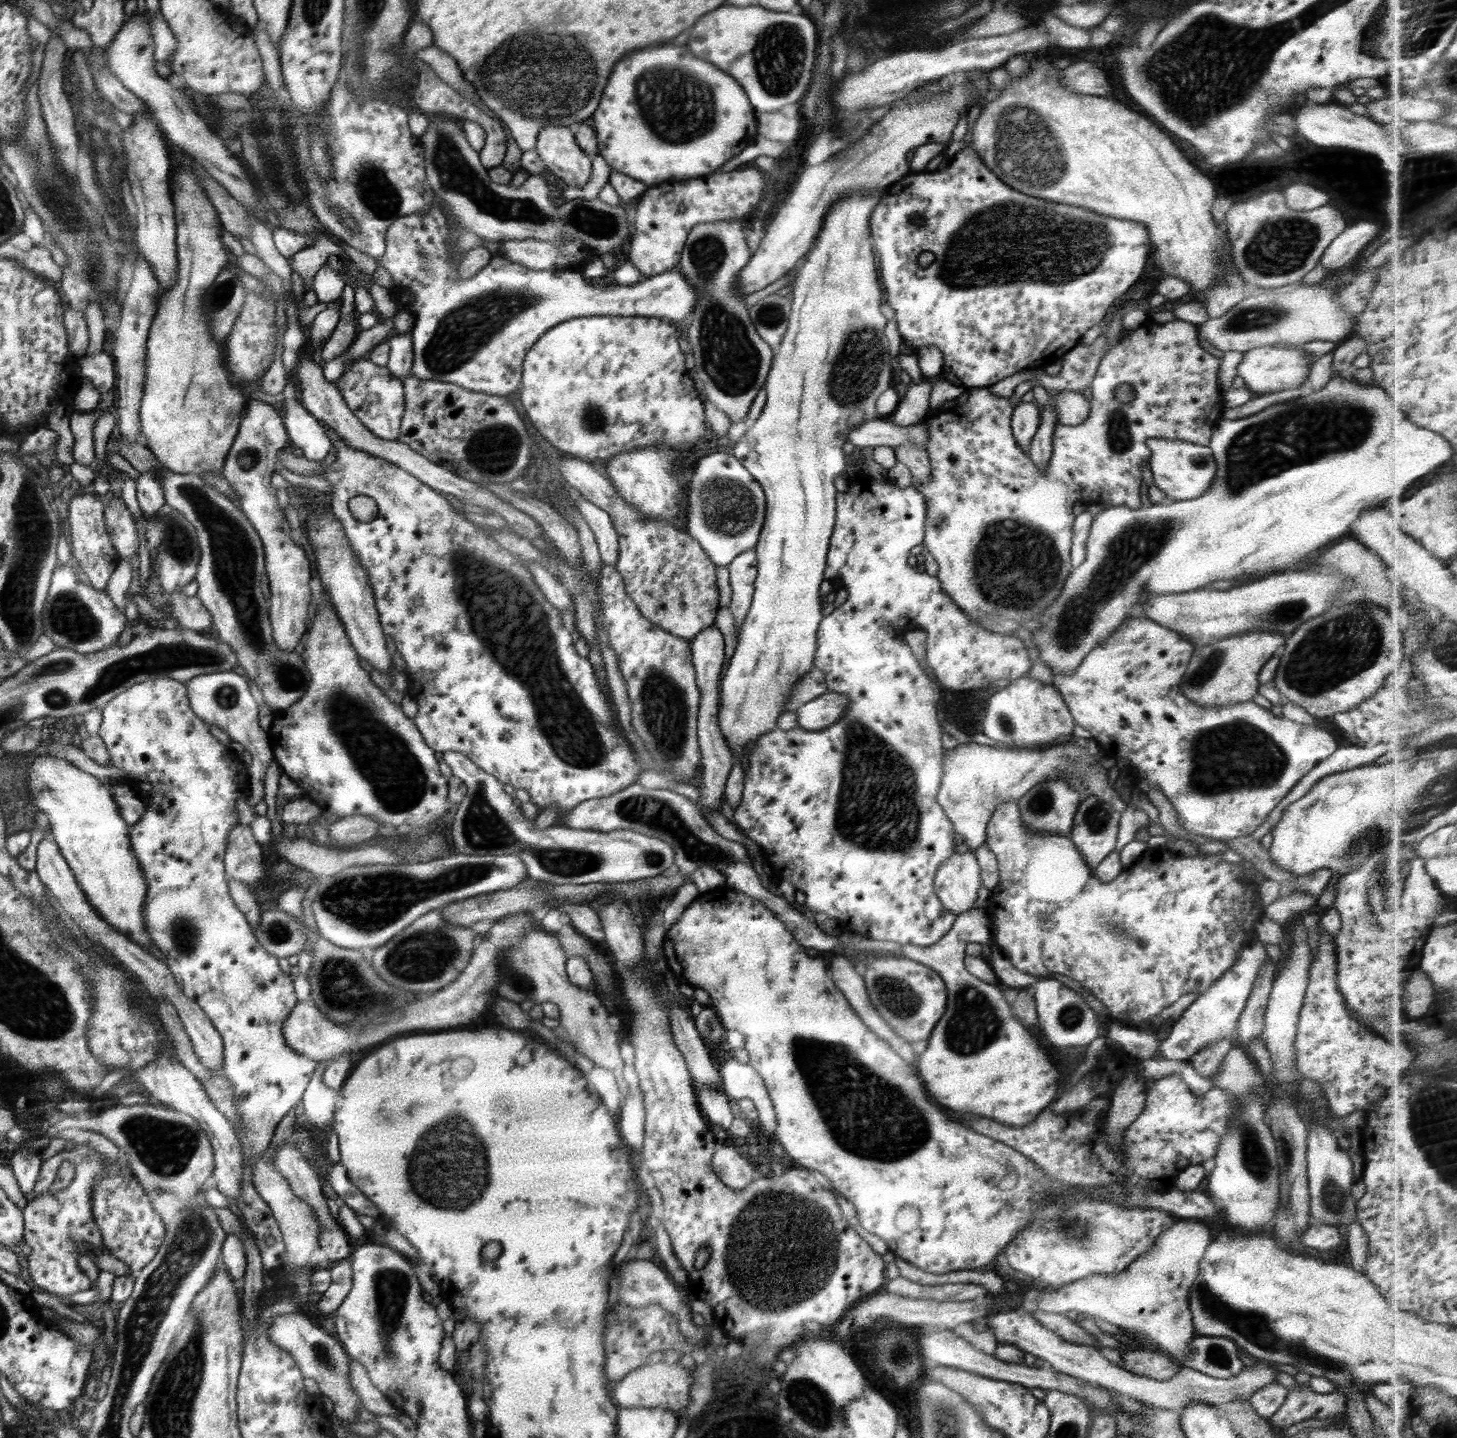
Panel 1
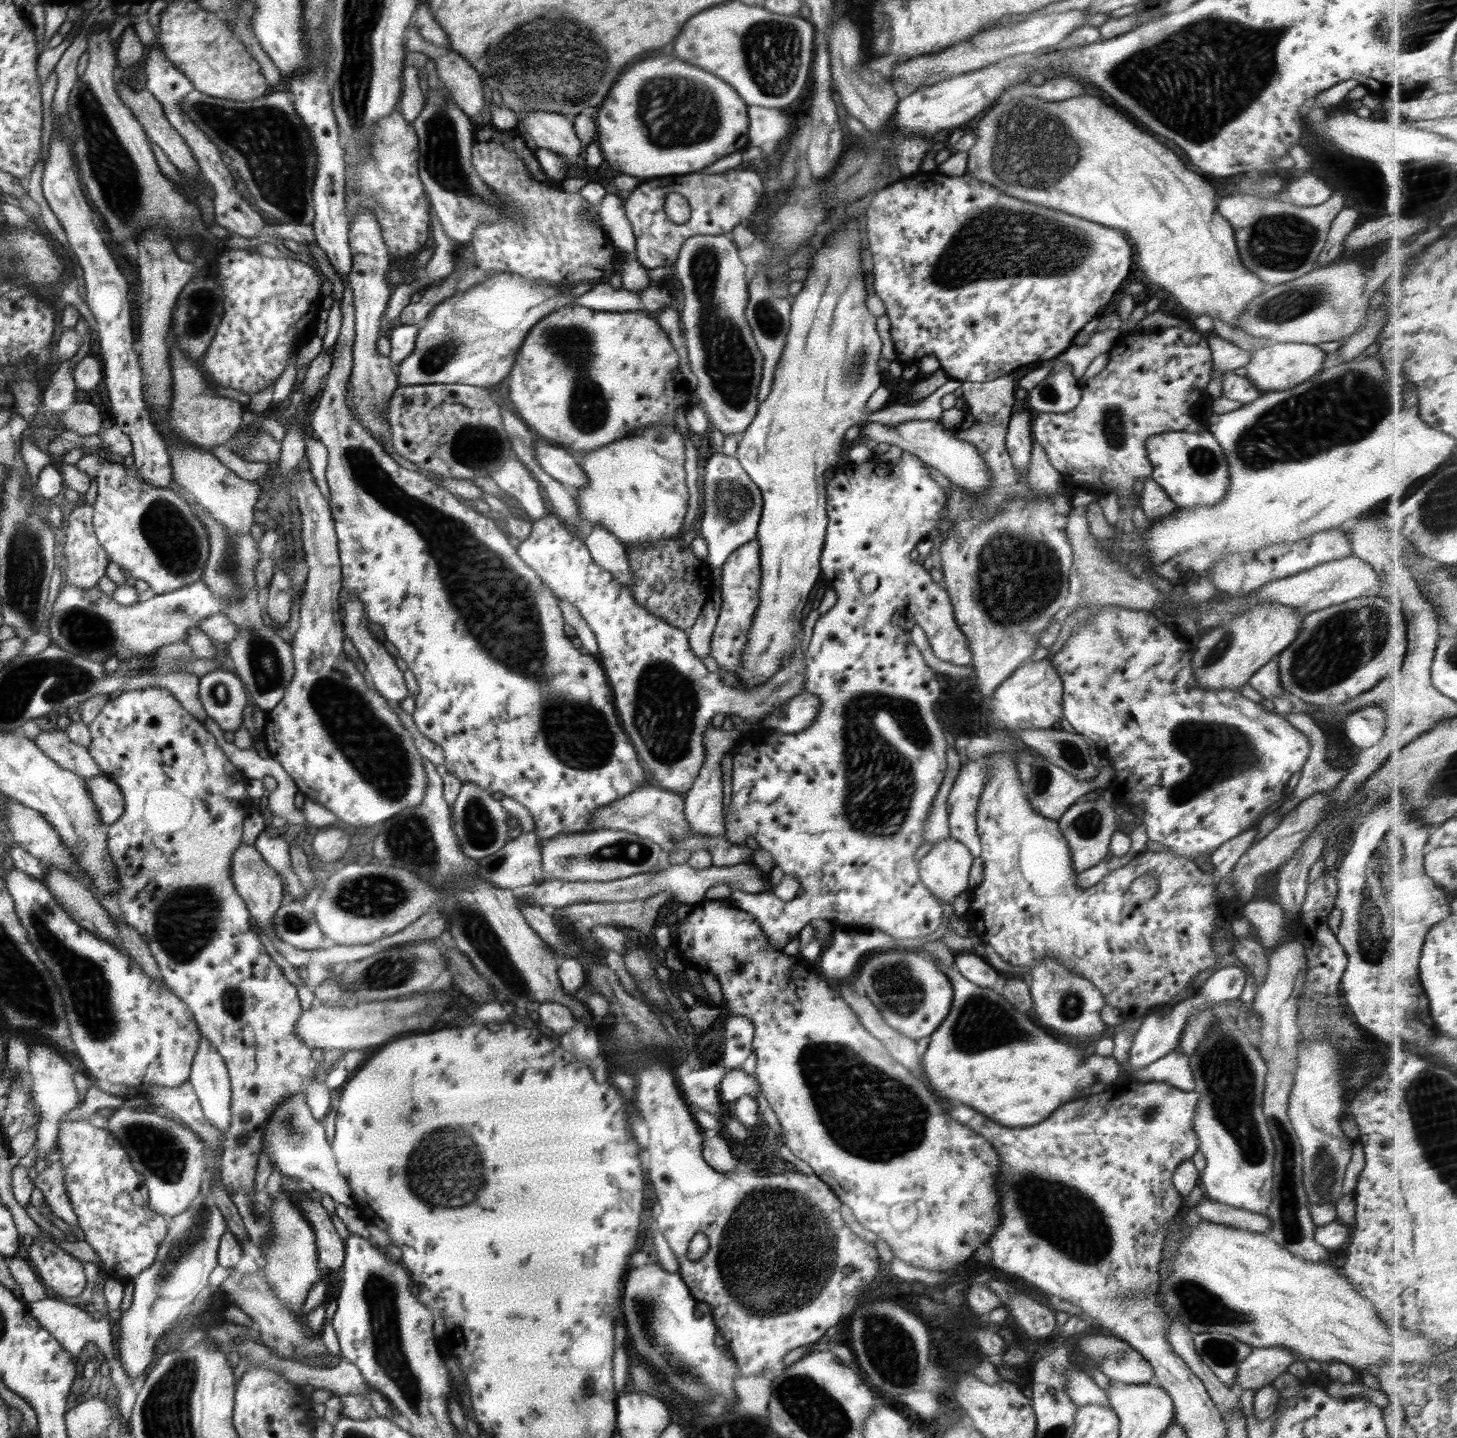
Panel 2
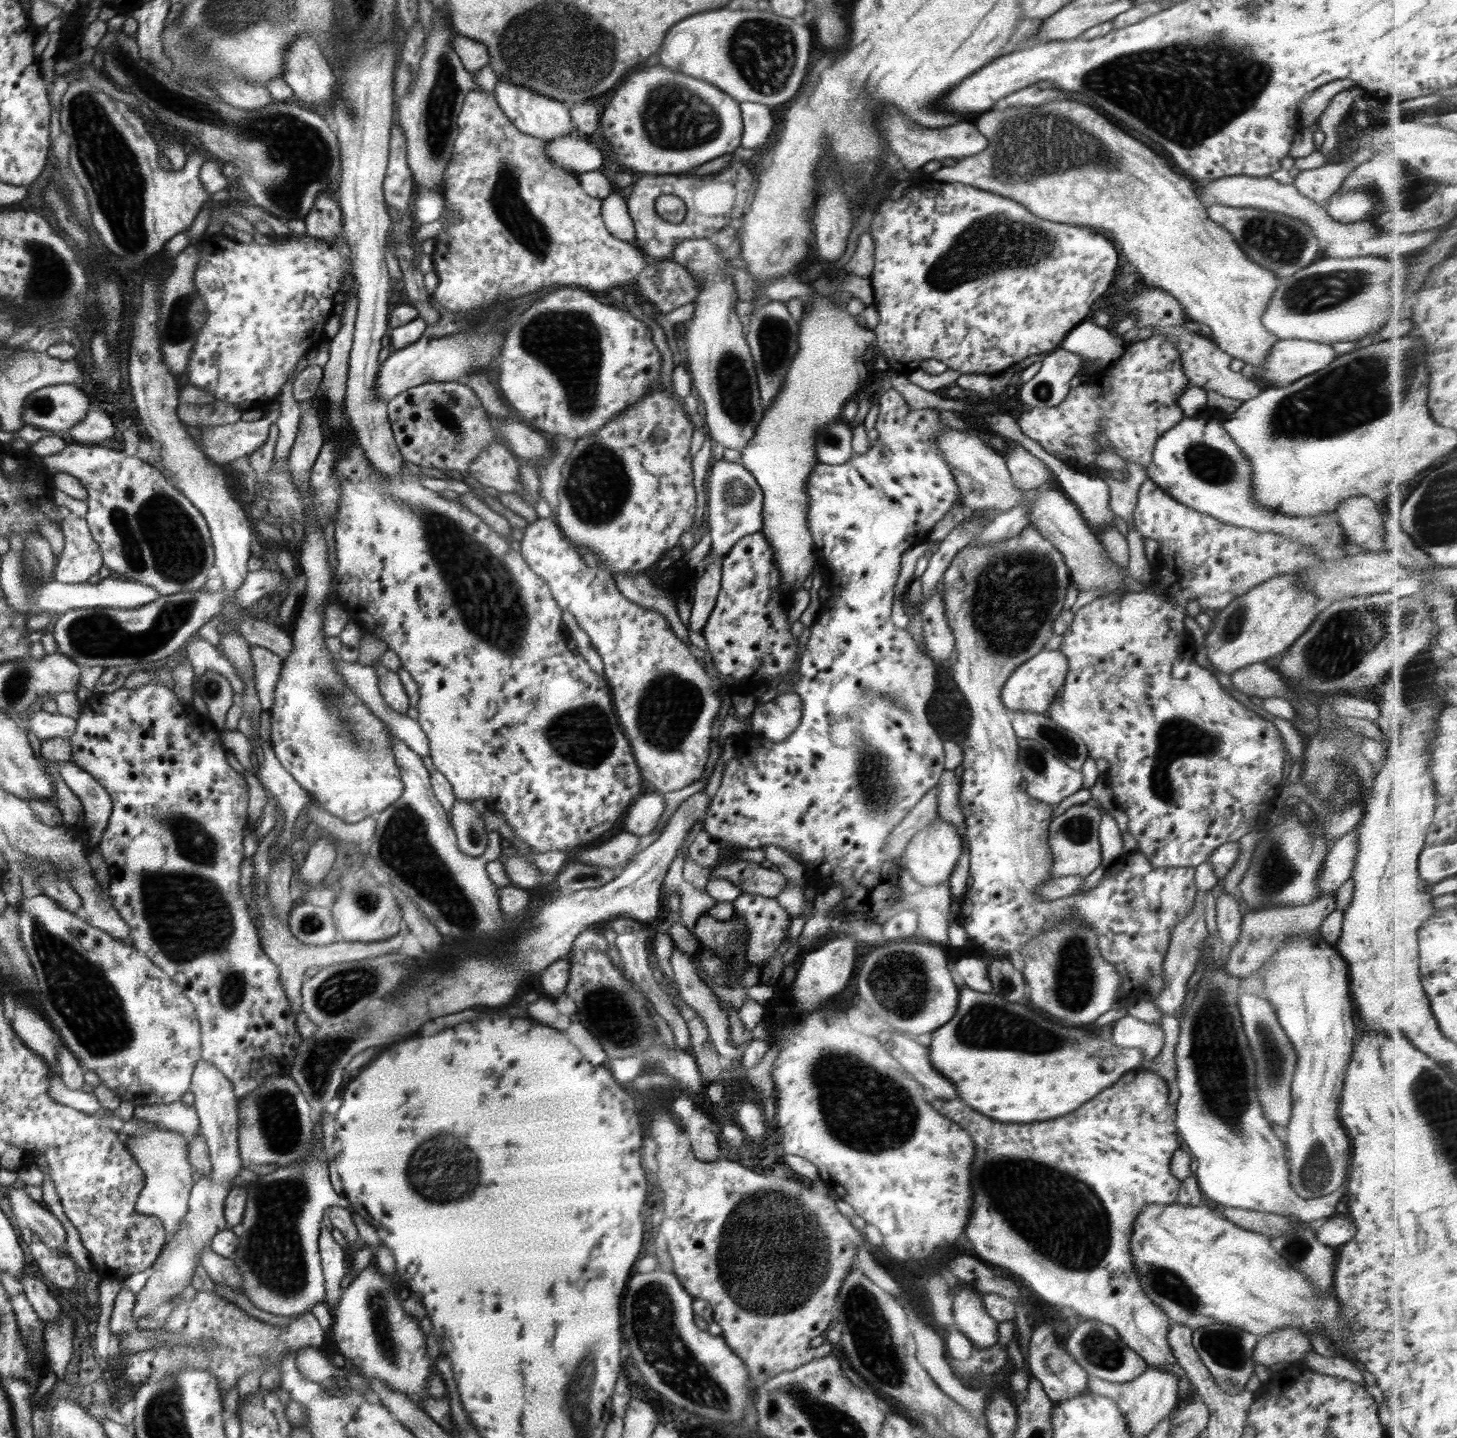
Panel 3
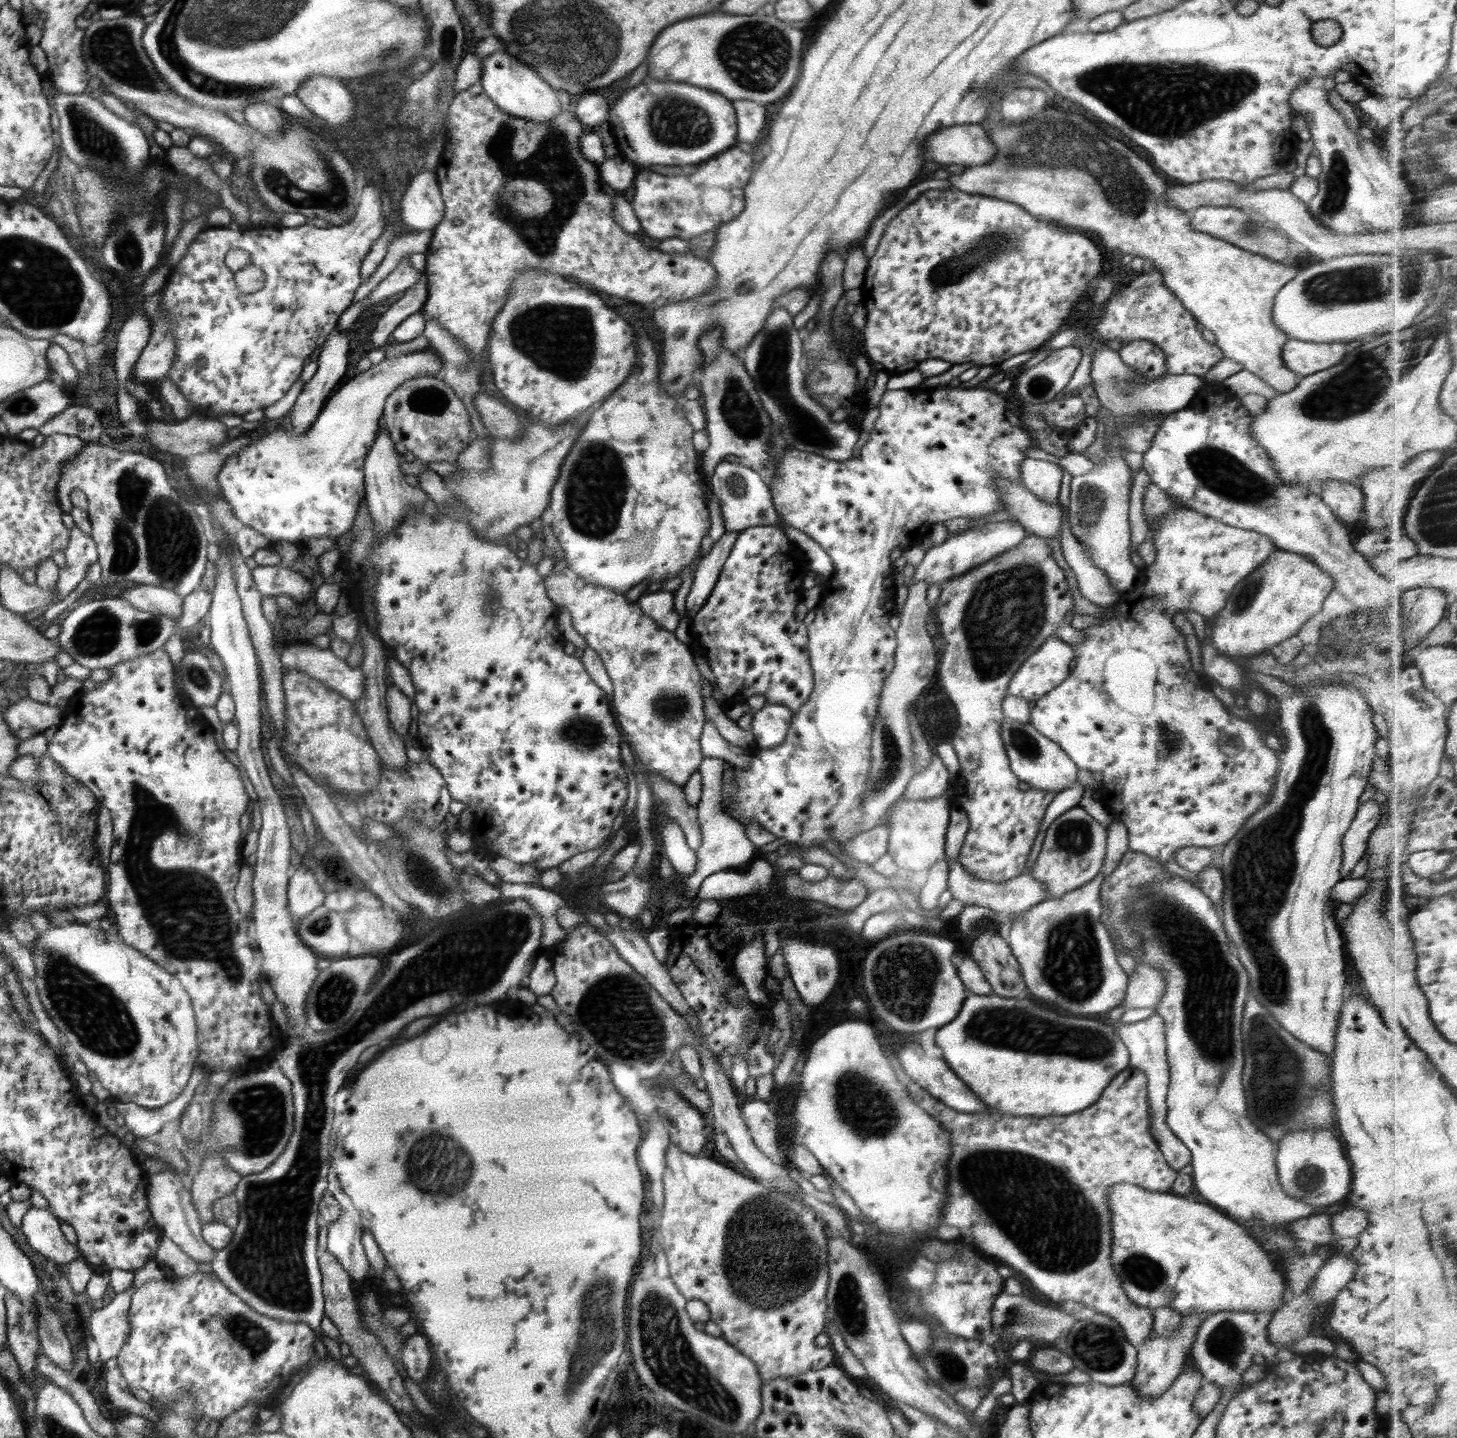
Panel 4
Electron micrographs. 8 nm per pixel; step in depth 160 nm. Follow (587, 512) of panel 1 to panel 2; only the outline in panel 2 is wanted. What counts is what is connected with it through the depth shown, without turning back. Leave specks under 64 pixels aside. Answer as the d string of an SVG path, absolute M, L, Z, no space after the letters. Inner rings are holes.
M596 525L585 532L583 539L593 561L599 567L611 572L616 581L629 588L631 568L625 546L618 540L618 537L609 533L604 527Z

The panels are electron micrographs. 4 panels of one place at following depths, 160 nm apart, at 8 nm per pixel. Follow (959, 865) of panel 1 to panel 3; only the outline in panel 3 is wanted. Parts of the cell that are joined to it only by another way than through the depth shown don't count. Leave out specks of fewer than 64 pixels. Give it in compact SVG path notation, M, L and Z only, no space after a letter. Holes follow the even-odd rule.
M935 818L935 822L929 828L917 832L907 844L905 854L902 854L903 867L908 870L912 878L921 886L936 886L943 882L949 883L950 875L955 869L960 858L963 846L961 836L953 824L947 819Z

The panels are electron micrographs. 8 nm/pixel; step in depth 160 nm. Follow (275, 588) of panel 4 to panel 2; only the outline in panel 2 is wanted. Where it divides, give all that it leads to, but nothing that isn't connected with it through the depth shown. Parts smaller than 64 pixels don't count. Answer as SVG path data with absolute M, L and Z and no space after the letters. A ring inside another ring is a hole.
M200 580L190 586L147 598L130 606L118 604L100 589L81 589L63 582L48 621L47 632L53 644L65 652L100 662L113 656L119 663L132 656L154 656L176 642L186 642L187 630L199 628L207 616L222 613L229 600L212 594Z

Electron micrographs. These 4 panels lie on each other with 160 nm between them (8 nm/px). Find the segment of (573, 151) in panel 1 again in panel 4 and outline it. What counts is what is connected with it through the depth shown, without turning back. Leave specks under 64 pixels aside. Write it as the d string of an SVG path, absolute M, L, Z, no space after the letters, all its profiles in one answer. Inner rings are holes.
M496 51L482 58L482 76L480 84L496 107L506 114L527 118L533 122L546 122L560 114L560 101L555 91L544 79L518 58L505 51Z

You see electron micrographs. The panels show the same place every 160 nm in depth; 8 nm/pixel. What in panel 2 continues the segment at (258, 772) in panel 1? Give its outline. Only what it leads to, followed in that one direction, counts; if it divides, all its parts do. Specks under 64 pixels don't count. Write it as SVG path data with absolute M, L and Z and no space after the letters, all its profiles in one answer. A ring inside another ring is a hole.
M217 669L199 678L199 698L207 717L225 732L236 732L242 711L250 701L244 684L235 674Z

